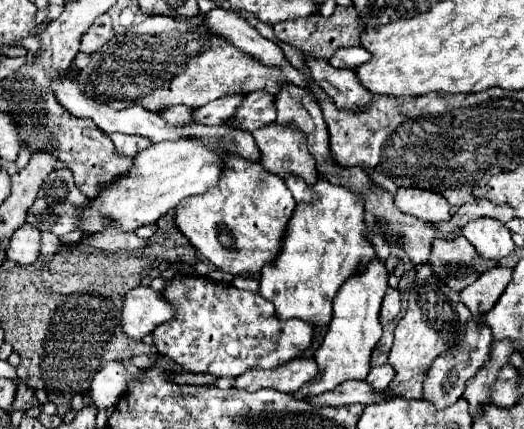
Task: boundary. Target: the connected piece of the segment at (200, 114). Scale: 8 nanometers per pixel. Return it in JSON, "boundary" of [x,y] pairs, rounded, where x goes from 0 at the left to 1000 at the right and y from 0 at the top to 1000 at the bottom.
{"boundary":[[[422,226],[418,235],[403,235],[380,254],[368,254],[368,282],[387,291],[422,291],[448,263],[460,235],[464,226]]]}

